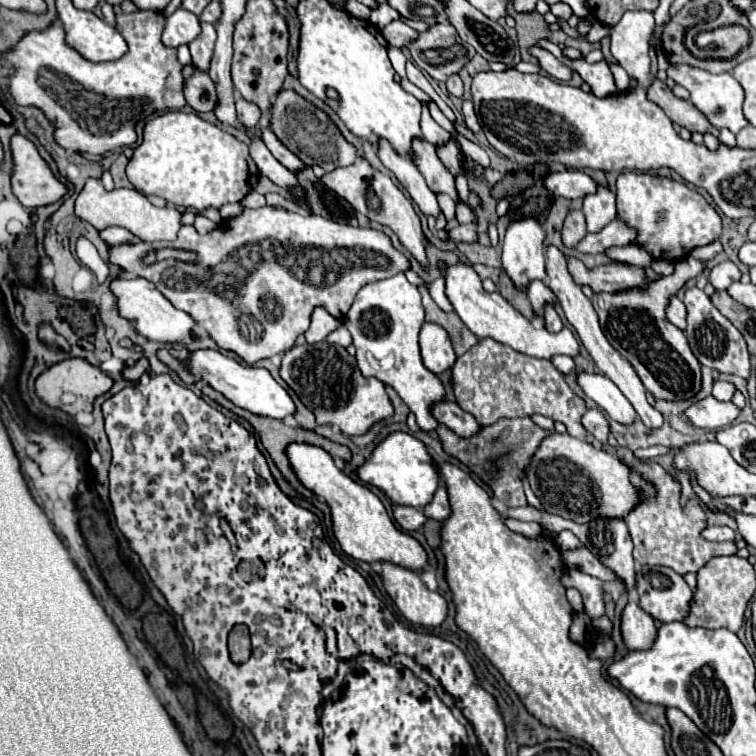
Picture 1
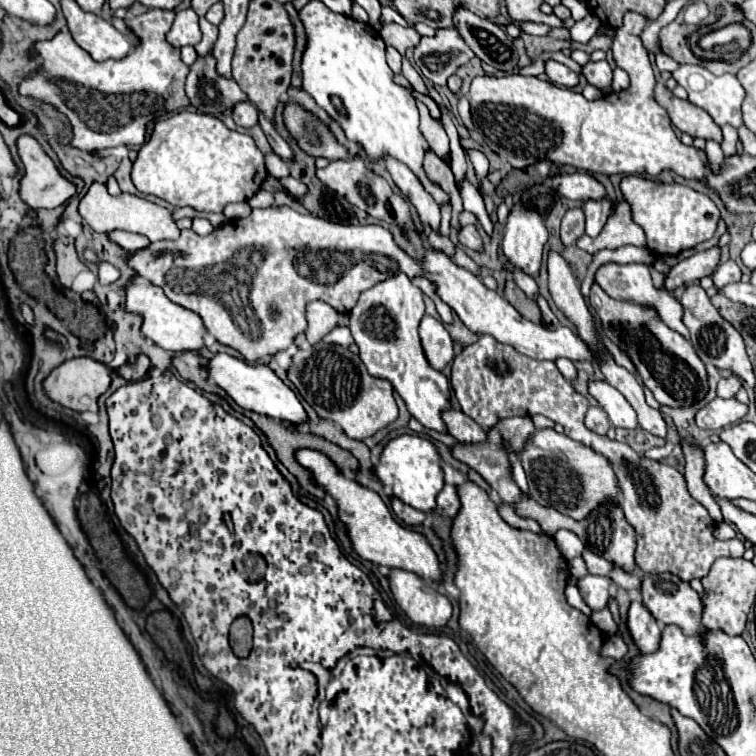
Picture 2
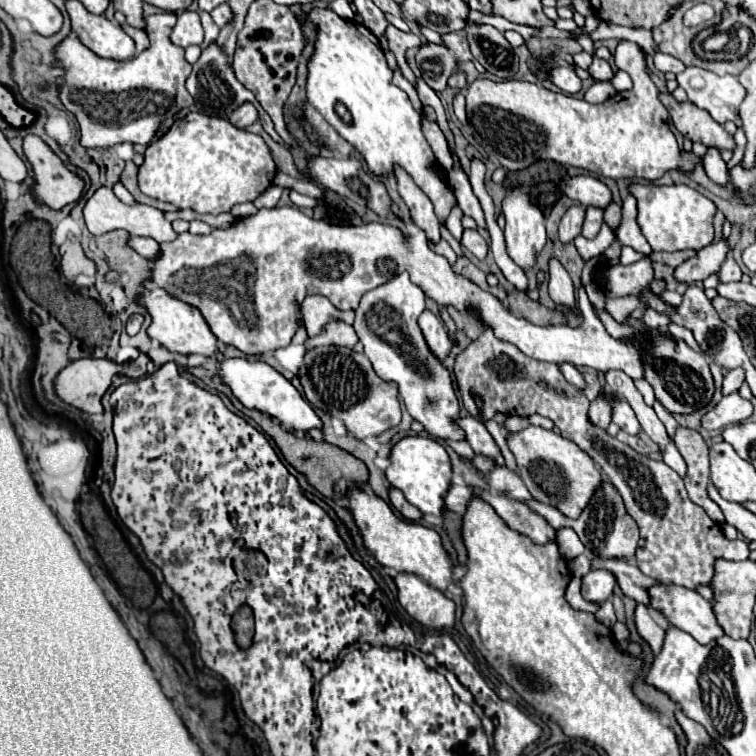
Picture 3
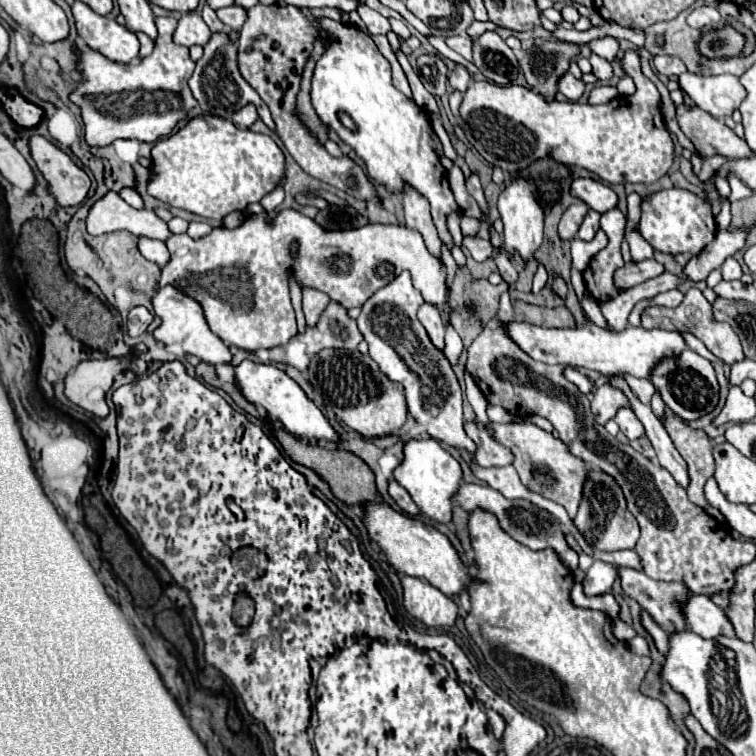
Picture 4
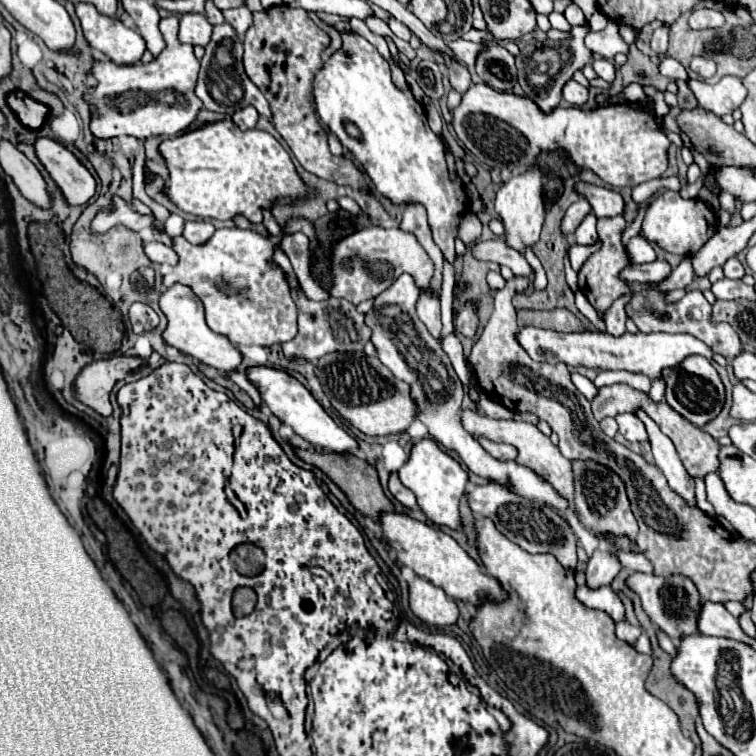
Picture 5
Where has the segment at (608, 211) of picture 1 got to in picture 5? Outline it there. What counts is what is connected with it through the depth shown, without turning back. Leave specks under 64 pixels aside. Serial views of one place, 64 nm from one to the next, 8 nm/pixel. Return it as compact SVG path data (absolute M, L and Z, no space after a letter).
M588 214L582 224L576 228L574 232L576 236L576 244L582 244L582 246L592 246L598 242L598 234L596 234L596 216L594 214Z

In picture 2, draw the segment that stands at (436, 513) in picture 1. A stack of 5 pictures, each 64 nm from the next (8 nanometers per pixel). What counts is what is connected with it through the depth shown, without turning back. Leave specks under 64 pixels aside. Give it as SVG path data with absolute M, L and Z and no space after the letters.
M446 484L446 486L442 488L442 492L438 494L436 502L438 502L438 508L436 508L438 514L442 514L442 516L452 516L452 518L454 518L454 516L458 514L458 510L460 510L458 488L452 486L452 484Z

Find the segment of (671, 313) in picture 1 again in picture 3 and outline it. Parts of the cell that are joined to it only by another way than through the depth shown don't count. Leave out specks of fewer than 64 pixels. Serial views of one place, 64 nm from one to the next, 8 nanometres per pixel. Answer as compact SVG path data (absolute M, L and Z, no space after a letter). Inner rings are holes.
M640 258L636 264L630 266L612 266L608 270L608 284L606 284L606 296L628 296L628 294L640 294L642 302L646 302L650 308L656 308L658 312L674 312L672 306L666 306L658 300L658 296L650 294L646 290L646 284L650 282L650 276L654 278L654 268L650 258ZM670 324L668 326L668 330L670 330L670 334L674 336L674 338L678 338L678 340L684 340L692 350L696 350L696 352L700 352L700 354L706 354L700 346L698 346L698 342L694 340L694 336L692 336L692 332L690 330L686 330L686 328L680 328L680 326L676 326L676 324Z

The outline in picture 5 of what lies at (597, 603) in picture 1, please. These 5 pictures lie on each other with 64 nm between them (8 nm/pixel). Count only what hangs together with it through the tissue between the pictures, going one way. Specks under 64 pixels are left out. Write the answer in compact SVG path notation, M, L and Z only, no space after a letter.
M596 548L588 560L586 582L590 588L608 586L618 572L620 572L618 556L608 548Z

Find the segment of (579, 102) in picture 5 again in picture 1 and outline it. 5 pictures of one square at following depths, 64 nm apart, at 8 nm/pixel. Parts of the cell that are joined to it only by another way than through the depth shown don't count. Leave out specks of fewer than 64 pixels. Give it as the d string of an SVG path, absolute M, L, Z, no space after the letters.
M532 48L530 50L532 56L538 58L540 66L548 72L548 76L552 76L554 80L560 80L560 82L568 82L572 78L572 68L566 66L564 62L560 62L558 58L554 58L548 50L542 50L542 48Z

